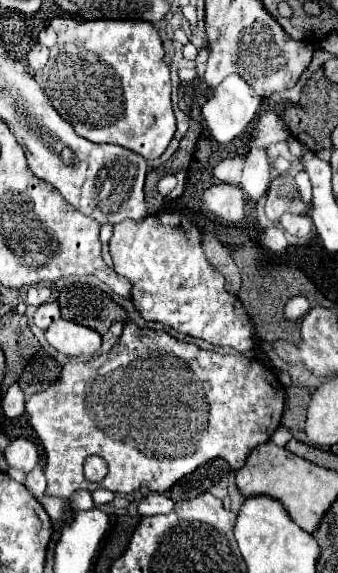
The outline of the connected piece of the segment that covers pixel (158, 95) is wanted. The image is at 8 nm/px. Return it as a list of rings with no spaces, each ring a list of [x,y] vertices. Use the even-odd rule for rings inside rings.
[[[69,16],[53,18],[51,28],[57,32],[59,40],[55,48],[51,48],[49,62],[43,68],[41,86],[53,102],[53,108],[75,128],[79,136],[95,144],[119,144],[147,160],[159,158],[175,134],[171,76],[169,66],[165,64],[165,50],[159,32],[149,22],[139,20],[77,22]]]

